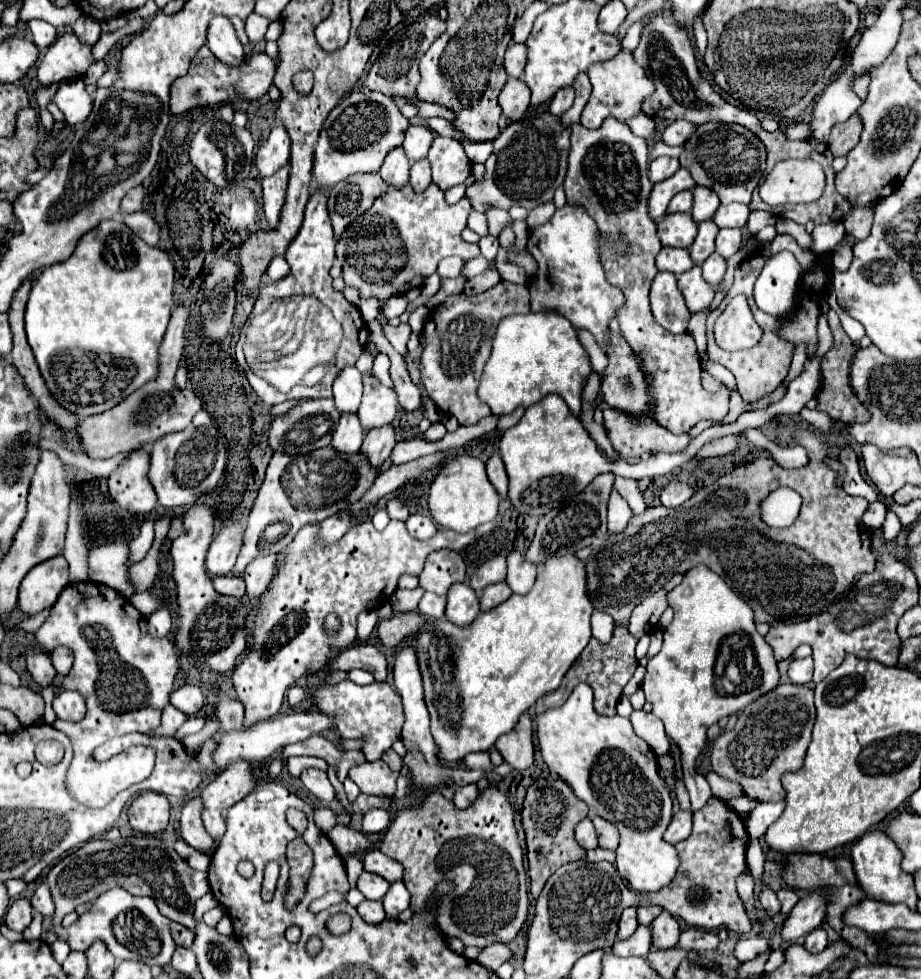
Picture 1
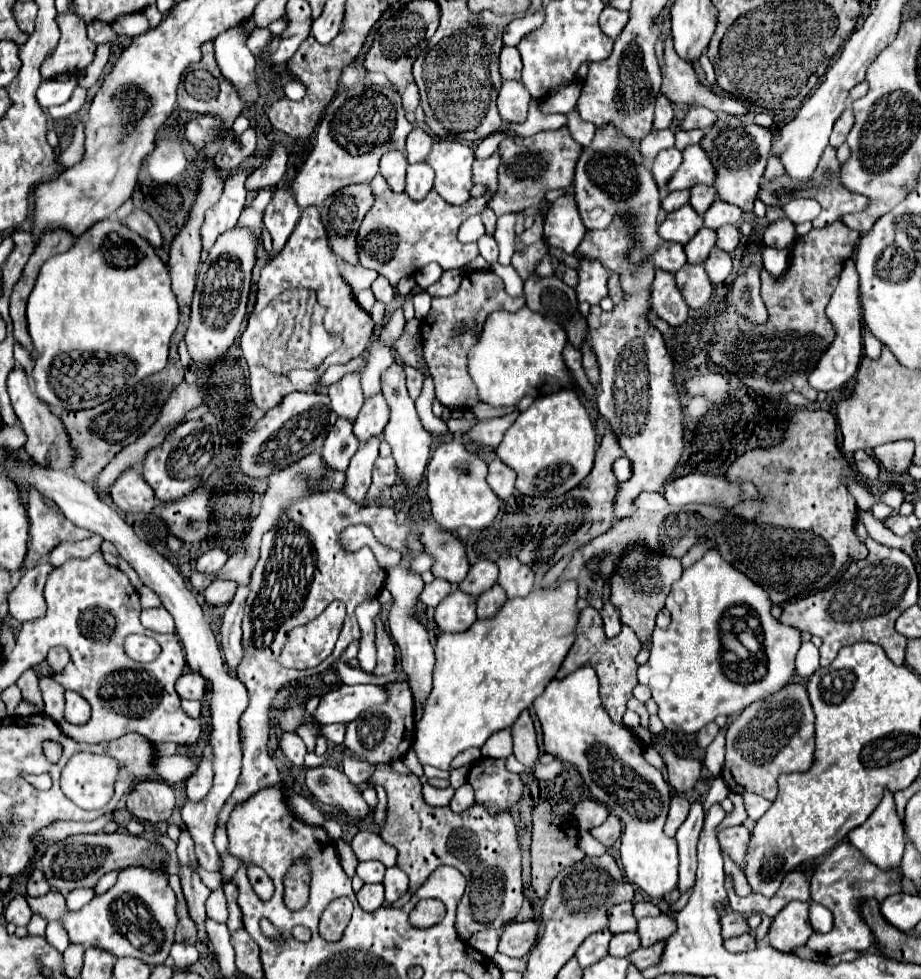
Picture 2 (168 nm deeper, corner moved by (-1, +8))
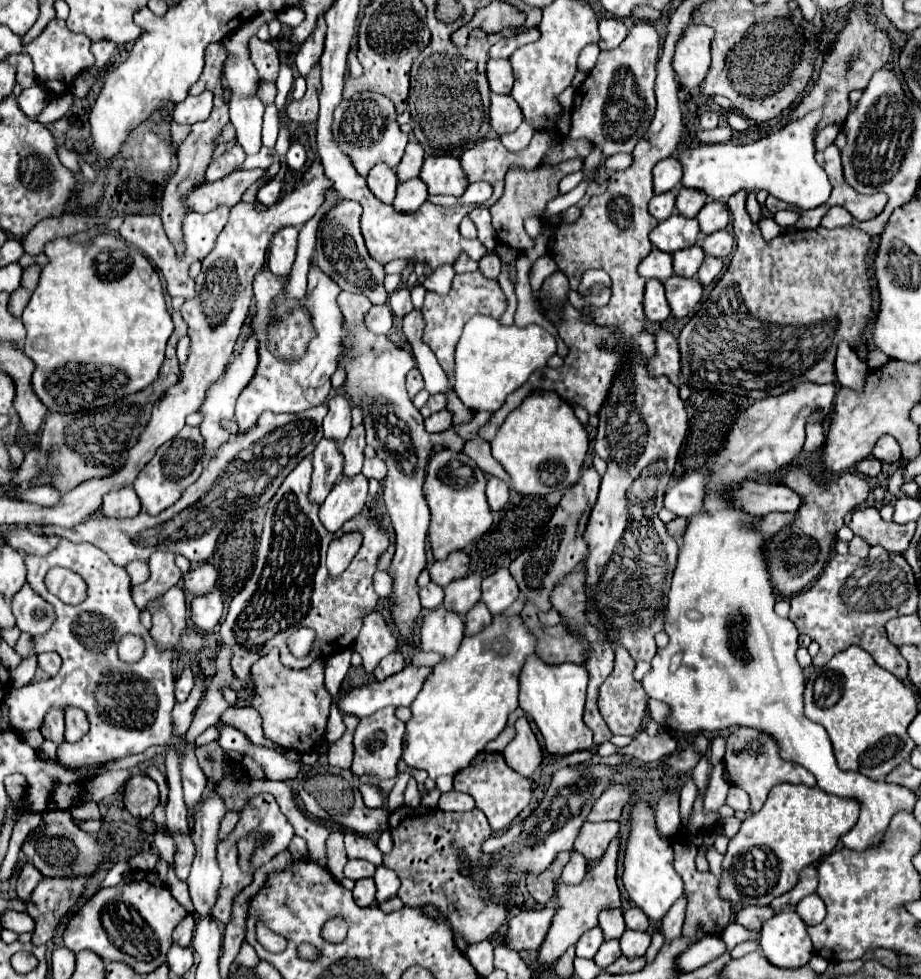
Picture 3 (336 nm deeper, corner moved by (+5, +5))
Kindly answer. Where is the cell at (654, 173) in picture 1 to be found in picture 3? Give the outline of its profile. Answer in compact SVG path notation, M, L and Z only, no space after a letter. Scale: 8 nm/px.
M676 158L660 160L654 166L654 192L664 194L682 182L682 166Z

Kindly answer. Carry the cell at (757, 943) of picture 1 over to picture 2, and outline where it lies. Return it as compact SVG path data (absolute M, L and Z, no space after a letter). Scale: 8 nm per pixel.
M744 933L744 935L738 935L738 937L726 939L726 941L724 941L724 947L726 947L730 953L752 951L752 949L756 949L756 937L754 937L752 933Z

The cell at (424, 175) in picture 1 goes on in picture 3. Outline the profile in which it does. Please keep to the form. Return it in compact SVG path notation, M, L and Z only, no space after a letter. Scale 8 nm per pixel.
M414 178L414 180L398 184L396 198L394 198L392 206L394 206L396 212L410 214L410 212L416 212L424 204L426 198L428 198L426 184L420 178Z

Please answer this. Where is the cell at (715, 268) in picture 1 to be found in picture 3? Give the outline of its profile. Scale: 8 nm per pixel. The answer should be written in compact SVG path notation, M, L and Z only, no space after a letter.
M706 256L704 262L702 262L702 266L700 266L700 270L698 270L698 274L696 274L696 278L698 278L698 282L702 286L708 286L708 284L712 284L718 278L718 274L722 272L722 268L724 268L724 260L722 258Z

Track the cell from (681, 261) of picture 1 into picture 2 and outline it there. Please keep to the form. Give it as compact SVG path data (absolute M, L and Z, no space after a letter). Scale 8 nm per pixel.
M662 241L662 245L656 249L656 255L652 255L652 259L658 269L670 271L670 273L676 273L680 267L686 265L684 247L672 241Z

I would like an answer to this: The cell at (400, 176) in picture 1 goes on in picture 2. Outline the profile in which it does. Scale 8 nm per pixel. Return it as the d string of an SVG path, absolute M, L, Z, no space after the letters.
M388 151L380 159L380 173L384 175L388 185L396 193L404 191L404 185L406 185L406 167L408 167L408 161L406 161L404 151Z

